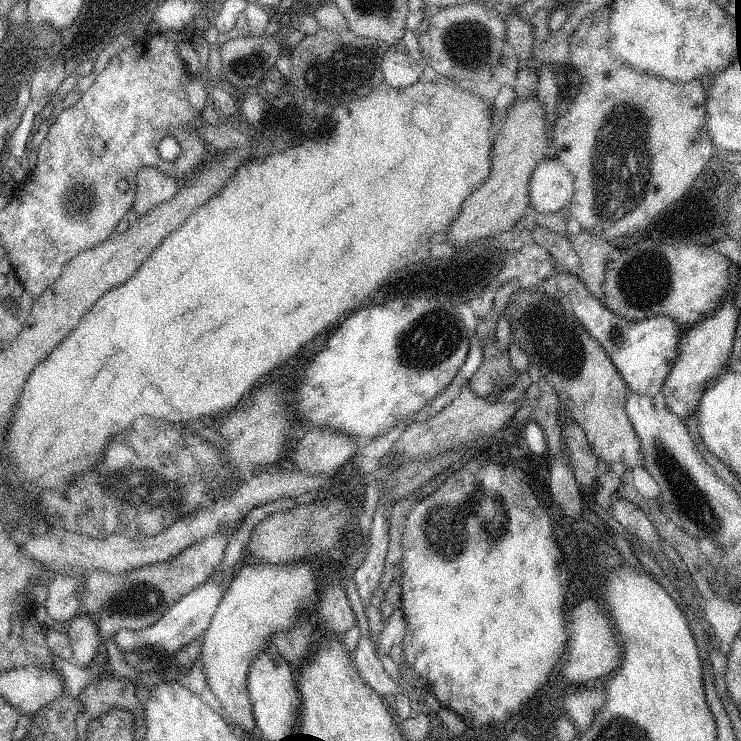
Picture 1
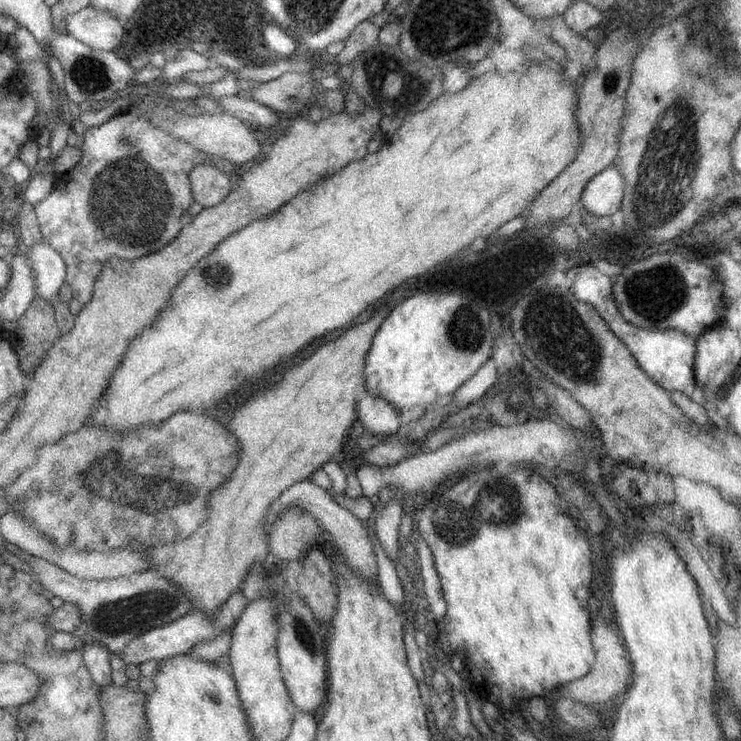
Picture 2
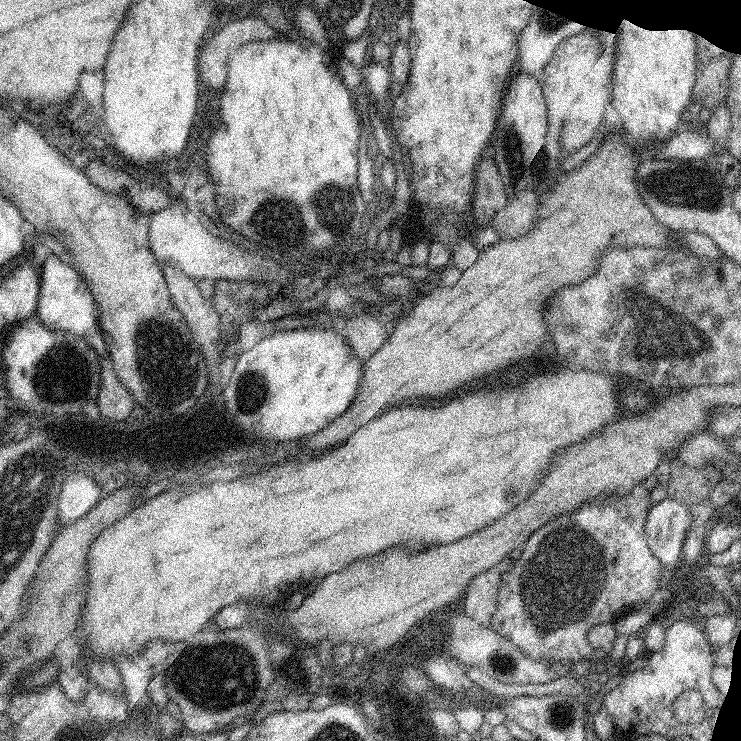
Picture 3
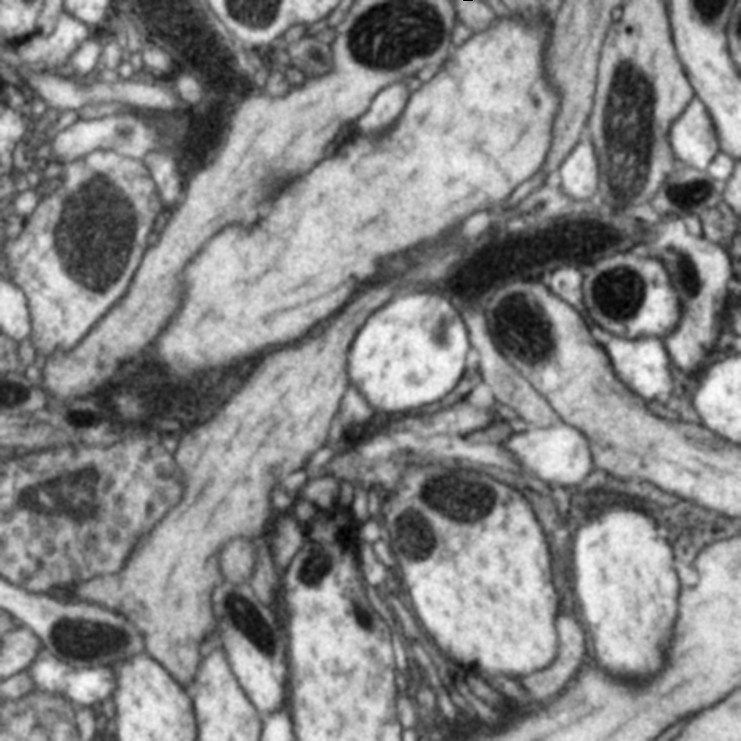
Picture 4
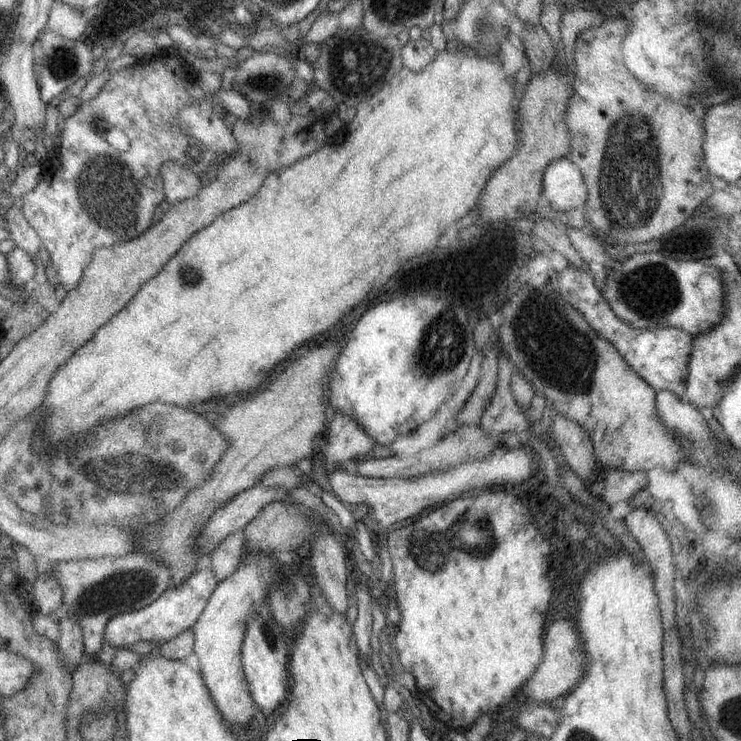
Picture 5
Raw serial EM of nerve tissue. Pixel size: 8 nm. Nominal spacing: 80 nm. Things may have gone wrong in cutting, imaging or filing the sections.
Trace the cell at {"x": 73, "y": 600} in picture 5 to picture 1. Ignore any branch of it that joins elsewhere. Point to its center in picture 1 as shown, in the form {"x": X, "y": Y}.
{"x": 131, "y": 602}

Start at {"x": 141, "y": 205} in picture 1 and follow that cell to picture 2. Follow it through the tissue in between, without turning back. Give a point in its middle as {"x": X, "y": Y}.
{"x": 211, "y": 184}

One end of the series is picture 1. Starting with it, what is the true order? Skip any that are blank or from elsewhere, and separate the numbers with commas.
1, 5, 2, 3, 4

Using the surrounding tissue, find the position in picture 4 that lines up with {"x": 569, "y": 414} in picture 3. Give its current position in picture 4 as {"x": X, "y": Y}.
{"x": 140, "y": 389}

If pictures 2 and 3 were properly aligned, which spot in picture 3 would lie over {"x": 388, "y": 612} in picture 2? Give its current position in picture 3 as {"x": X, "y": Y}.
{"x": 418, "y": 131}

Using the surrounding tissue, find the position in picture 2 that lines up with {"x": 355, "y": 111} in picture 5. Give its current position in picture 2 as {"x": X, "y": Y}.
{"x": 396, "y": 127}

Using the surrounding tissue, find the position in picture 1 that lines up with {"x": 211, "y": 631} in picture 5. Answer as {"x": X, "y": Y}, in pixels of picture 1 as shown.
{"x": 211, "y": 652}

